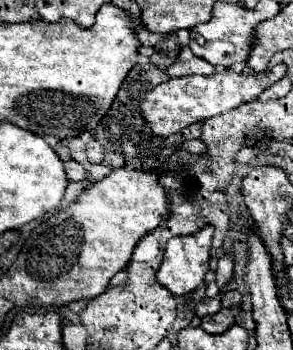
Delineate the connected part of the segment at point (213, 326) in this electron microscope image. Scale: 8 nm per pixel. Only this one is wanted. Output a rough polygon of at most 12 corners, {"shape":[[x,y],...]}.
{"shape":[[235,308],[201,319],[207,333],[223,333],[235,323]]}

